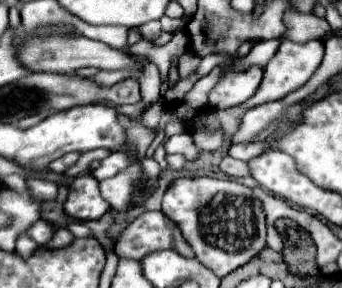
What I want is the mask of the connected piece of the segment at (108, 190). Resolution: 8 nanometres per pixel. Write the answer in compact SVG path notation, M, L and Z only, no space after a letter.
M132 161L132 165L128 170L119 173L113 178L99 182L99 189L102 197L110 203L110 207L114 211L128 211L134 205L134 189L138 187L138 179L142 173L142 163L140 161Z

